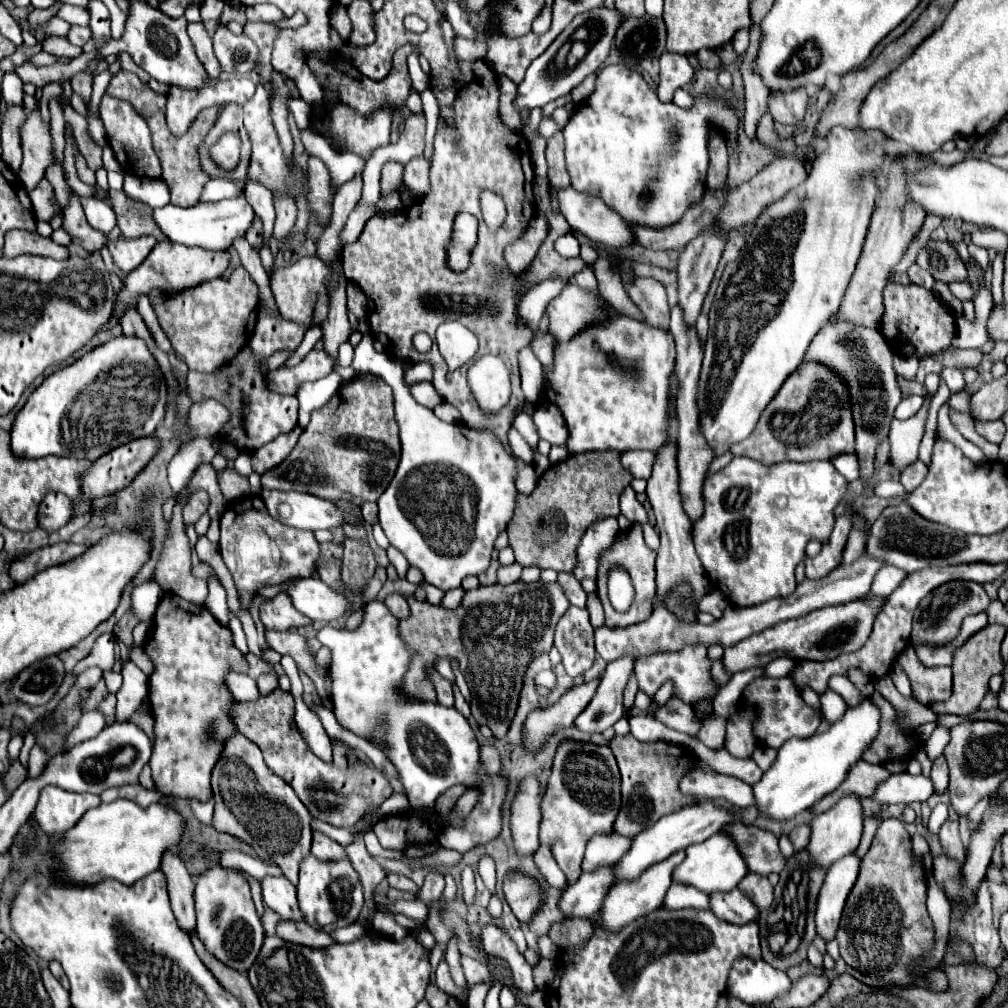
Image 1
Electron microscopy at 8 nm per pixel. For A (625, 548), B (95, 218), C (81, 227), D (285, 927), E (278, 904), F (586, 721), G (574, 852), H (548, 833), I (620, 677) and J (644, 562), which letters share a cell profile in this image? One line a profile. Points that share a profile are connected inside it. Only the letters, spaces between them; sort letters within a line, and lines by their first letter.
A J
B
C
D
E
F I
G H

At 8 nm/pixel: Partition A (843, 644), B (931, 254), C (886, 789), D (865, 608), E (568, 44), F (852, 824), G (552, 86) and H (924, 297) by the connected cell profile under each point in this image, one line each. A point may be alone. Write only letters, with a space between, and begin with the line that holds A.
A D
B
C
E G
F
H

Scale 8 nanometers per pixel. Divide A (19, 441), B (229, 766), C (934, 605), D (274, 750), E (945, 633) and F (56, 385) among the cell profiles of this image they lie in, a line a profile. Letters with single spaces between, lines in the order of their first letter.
A F
B
C E
D

